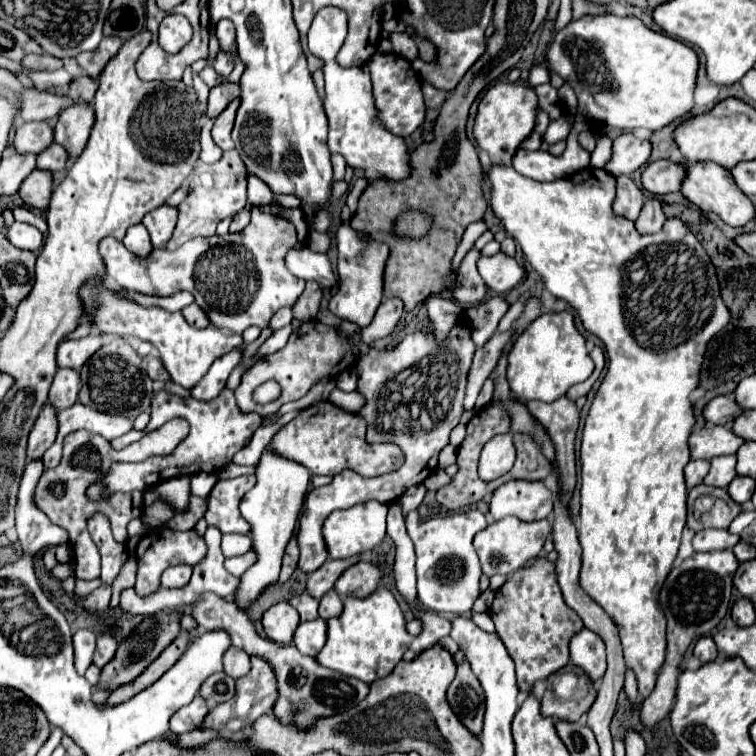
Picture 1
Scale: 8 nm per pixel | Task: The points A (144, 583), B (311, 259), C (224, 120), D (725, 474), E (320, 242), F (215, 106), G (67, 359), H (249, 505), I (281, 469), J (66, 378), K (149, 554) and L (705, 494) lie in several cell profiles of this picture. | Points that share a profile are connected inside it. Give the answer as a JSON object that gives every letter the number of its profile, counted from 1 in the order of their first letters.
{"A":1,"B":2,"C":3,"D":4,"E":5,"F":6,"G":7,"H":8,"I":8,"J":9,"K":1,"L":10}

